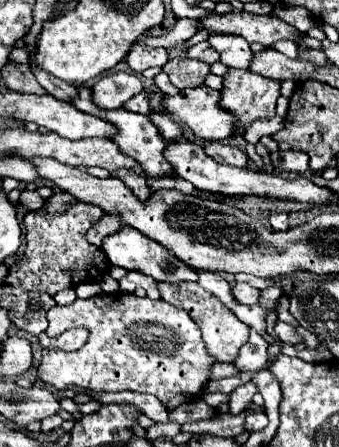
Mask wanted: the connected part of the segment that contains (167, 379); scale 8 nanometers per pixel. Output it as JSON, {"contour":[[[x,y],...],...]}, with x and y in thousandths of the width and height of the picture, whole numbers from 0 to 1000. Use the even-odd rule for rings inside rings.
{"contour":[[[327,655],[327,660],[286,660],[268,669],[227,669],[221,678],[180,687],[162,682],[139,696],[145,732],[139,749],[180,749],[221,732],[251,732],[263,740],[257,767],[227,785],[133,785],[121,817],[109,826],[109,839],[121,852],[168,866],[245,866],[274,875],[416,875],[457,884],[487,915],[510,915],[546,897],[563,897],[558,888],[575,888],[599,875],[599,866],[617,857],[617,826],[634,812],[634,803],[617,799],[605,785],[587,732],[563,709],[516,691],[510,682],[493,682],[481,669],[451,673],[440,664],[404,664],[386,655]]]}

